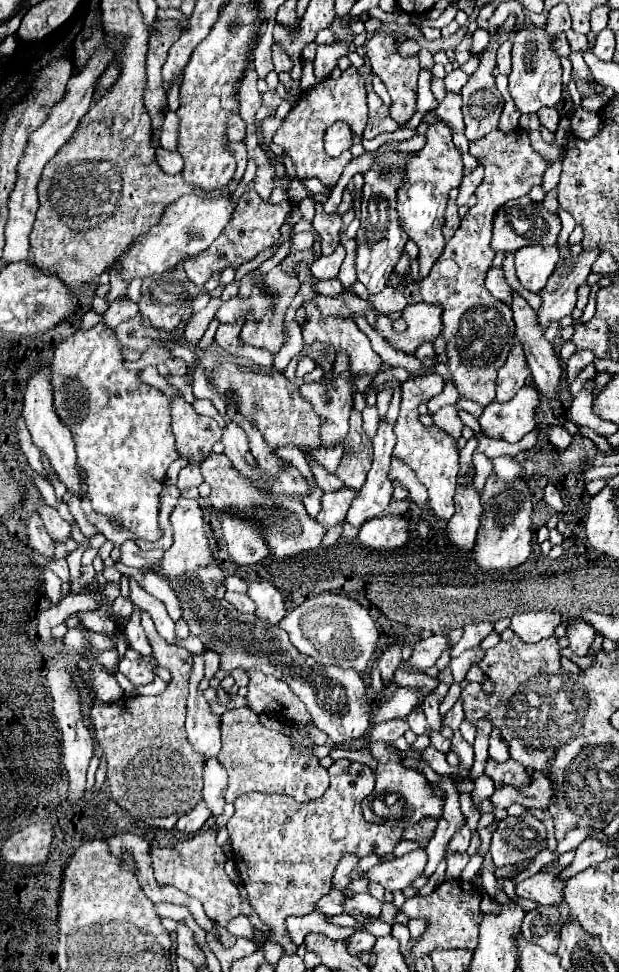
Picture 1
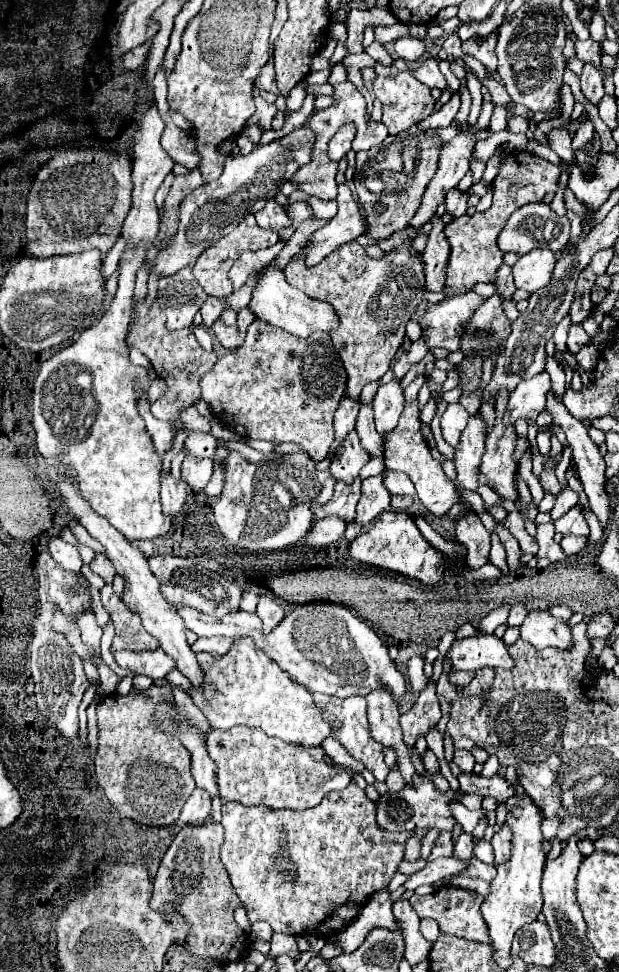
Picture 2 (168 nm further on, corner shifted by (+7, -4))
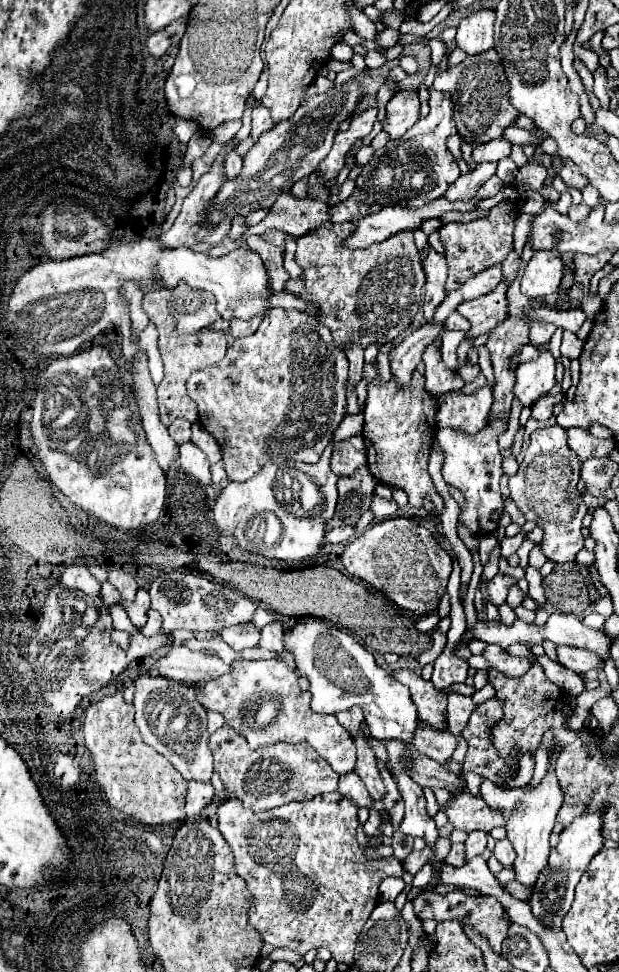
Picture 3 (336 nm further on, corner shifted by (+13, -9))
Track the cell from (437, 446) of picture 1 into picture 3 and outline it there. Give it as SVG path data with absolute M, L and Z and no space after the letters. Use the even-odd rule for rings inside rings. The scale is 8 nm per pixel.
M414 370L412 374L412 382L404 388L398 388L396 382L392 380L386 386L380 386L378 380L372 376L372 386L368 388L368 400L366 400L366 408L364 408L364 442L366 442L366 452L368 452L368 468L372 472L372 476L388 486L396 486L402 488L408 498L410 504L416 508L424 508L424 502L430 500L432 502L432 512L428 512L434 518L440 518L440 514L444 512L444 498L438 494L432 476L428 474L428 456L430 456L430 448L434 442L434 434L436 434L436 422L434 422L434 414L436 414L436 400L434 396L430 396L424 390L424 376Z

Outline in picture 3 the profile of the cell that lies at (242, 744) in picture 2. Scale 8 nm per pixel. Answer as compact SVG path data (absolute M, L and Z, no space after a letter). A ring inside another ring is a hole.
M228 724L210 734L208 748L214 754L214 772L220 776L226 792L252 812L272 810L288 802L312 800L318 794L338 790L338 774L332 766L310 750L306 744L274 742L258 750L250 750L246 740Z

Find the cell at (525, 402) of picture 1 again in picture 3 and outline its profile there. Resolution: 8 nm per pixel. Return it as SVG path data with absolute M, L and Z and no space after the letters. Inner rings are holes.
M538 346L538 350L540 356L536 360L520 364L516 370L514 398L518 398L524 408L530 408L536 400L548 396L550 388L556 384L556 364L550 350L542 346Z

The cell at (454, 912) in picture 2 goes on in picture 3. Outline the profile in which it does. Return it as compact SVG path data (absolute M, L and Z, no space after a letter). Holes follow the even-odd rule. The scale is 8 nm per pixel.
M424 892L418 898L412 900L414 912L420 920L436 920L436 922L444 922L444 920L456 920L462 926L470 926L474 928L478 934L482 934L490 946L500 954L500 944L506 938L506 930L508 926L502 926L502 904L494 898L494 896L468 896L462 892L448 892L444 896L434 894L434 892Z

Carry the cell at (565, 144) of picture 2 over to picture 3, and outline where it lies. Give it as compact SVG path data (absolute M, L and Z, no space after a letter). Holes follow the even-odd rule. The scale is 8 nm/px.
M562 160L562 168L560 168L560 176L566 182L566 186L574 186L578 190L582 190L588 182L586 178L582 178L582 174L578 174L578 166L574 166L568 160Z

